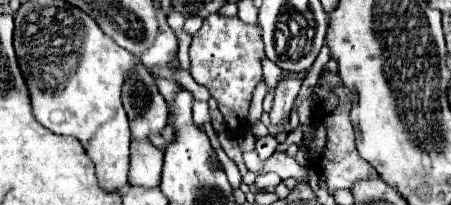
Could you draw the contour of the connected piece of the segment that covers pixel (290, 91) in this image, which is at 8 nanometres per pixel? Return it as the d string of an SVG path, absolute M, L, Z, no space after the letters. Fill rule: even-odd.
M289 80L289 82L281 82L275 90L275 100L273 100L273 108L269 112L269 118L271 118L271 124L279 128L279 132L275 136L279 142L285 142L285 138L287 138L287 132L283 128L283 120L289 118L295 98L299 94L299 88L301 88L301 80Z

